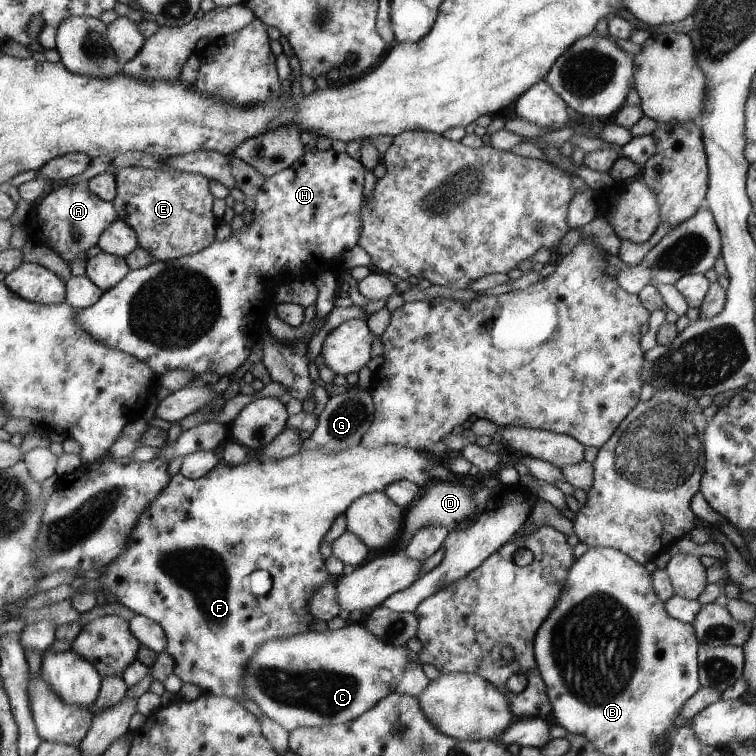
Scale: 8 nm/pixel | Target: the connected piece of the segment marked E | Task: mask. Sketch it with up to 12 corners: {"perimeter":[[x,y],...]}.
{"perimeter":[[115,173],[112,204],[154,260],[210,247],[208,177]]}

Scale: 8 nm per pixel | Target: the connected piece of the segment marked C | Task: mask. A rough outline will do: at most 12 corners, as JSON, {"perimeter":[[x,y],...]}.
{"perimeter":[[358,622],[263,644],[243,680],[288,732],[396,690],[408,648]]}

